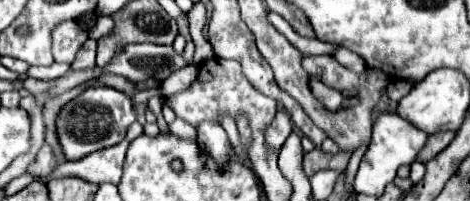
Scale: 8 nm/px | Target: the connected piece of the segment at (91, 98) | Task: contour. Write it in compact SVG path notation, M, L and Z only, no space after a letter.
M91 87L83 91L77 99L67 103L57 119L59 129L59 141L65 151L65 157L69 161L77 161L93 151L113 147L123 141L127 135L127 129L131 123L137 121L135 107L131 103L131 97L125 93L113 89L113 87Z

